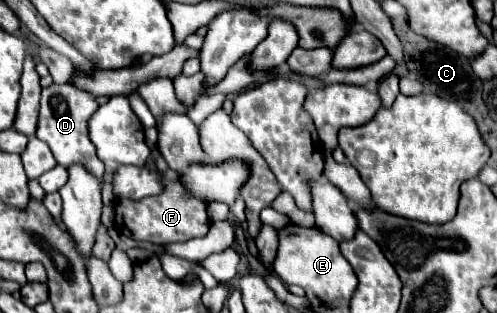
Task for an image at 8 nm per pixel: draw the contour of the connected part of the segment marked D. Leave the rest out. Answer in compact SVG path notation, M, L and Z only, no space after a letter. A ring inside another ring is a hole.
M50 85L42 89L40 99L40 119L36 137L52 149L56 161L62 167L70 167L74 163L84 165L94 177L104 175L104 165L96 157L96 149L92 149L92 141L88 141L88 119L96 113L98 101L92 93L84 89L76 89L74 85Z

